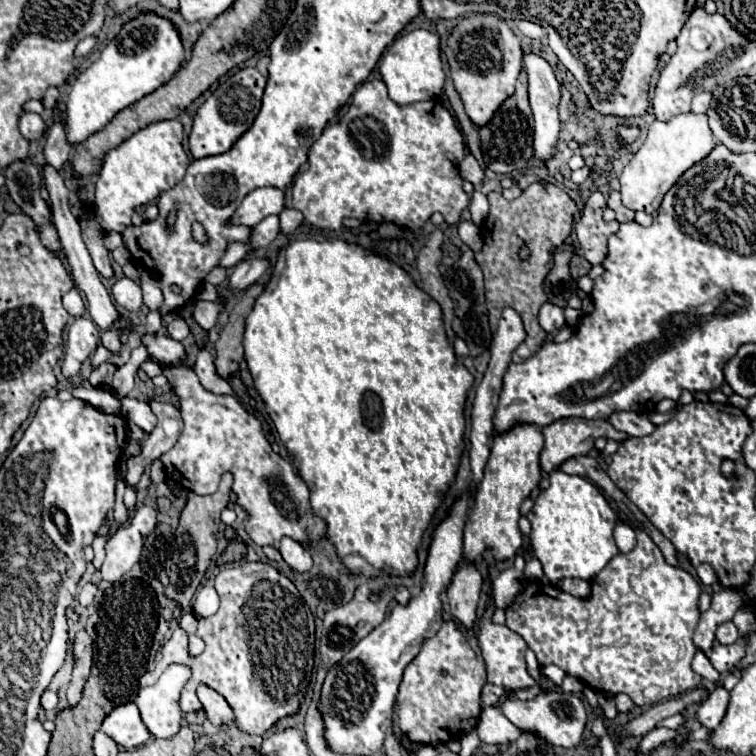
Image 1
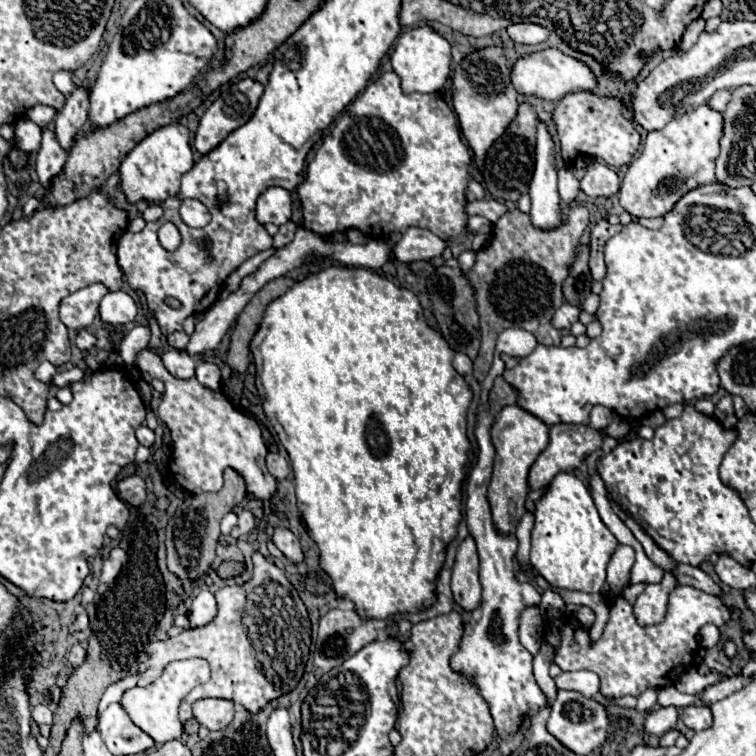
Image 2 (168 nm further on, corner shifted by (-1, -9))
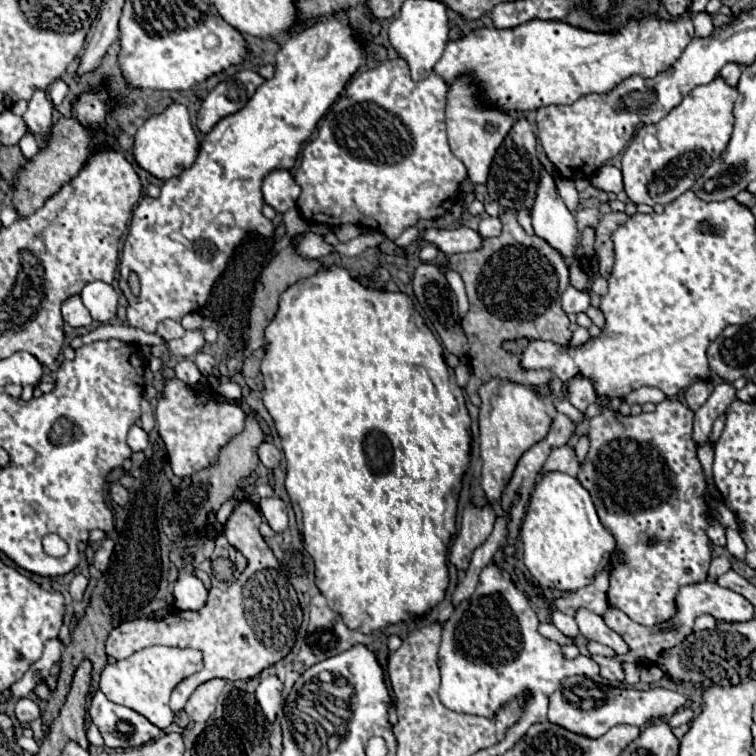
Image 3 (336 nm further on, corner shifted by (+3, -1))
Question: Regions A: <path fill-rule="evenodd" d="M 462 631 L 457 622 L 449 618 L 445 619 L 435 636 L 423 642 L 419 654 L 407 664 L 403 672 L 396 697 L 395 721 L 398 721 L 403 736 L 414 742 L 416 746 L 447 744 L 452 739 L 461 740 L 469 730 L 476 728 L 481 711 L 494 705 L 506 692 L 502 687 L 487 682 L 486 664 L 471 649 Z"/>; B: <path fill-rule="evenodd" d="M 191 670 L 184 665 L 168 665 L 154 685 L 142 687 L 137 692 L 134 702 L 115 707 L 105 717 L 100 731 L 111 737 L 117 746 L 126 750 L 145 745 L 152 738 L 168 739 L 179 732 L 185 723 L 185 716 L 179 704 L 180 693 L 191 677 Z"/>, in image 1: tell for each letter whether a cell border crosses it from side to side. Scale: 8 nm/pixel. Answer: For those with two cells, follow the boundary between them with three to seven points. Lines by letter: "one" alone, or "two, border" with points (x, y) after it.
A: two, border (486, 681), (480, 691), (480, 707), (482, 709)
B: two, border (134, 701), (139, 711), (140, 719), (153, 736)

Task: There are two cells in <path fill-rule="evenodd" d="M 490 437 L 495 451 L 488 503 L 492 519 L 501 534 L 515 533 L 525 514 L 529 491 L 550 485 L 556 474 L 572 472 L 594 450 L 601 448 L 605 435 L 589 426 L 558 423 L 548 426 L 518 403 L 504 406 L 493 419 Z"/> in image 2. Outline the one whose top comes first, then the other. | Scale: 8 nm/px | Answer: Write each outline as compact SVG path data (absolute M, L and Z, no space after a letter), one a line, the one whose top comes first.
M518 403L504 406L493 419L490 437L495 451L488 503L492 519L501 534L515 533L525 514L525 501L529 493L528 474L538 455L548 446L549 426Z
M558 423L549 427L550 441L545 450L530 467L528 474L529 491L536 491L545 485L550 485L556 474L572 472L579 467L585 458L594 450L601 448L605 435L589 426L569 425L569 423Z

